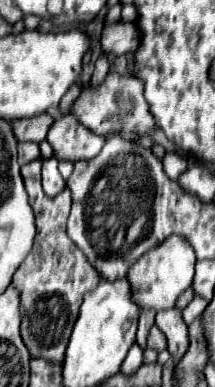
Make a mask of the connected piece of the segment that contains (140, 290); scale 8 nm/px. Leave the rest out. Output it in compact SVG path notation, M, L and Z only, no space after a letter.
M171 235L169 239L165 239L165 243L141 255L141 259L137 259L137 263L133 263L133 267L129 269L127 281L133 291L133 303L137 303L139 309L153 309L153 311L175 307L177 297L193 281L193 265L195 265L193 249L179 235Z

